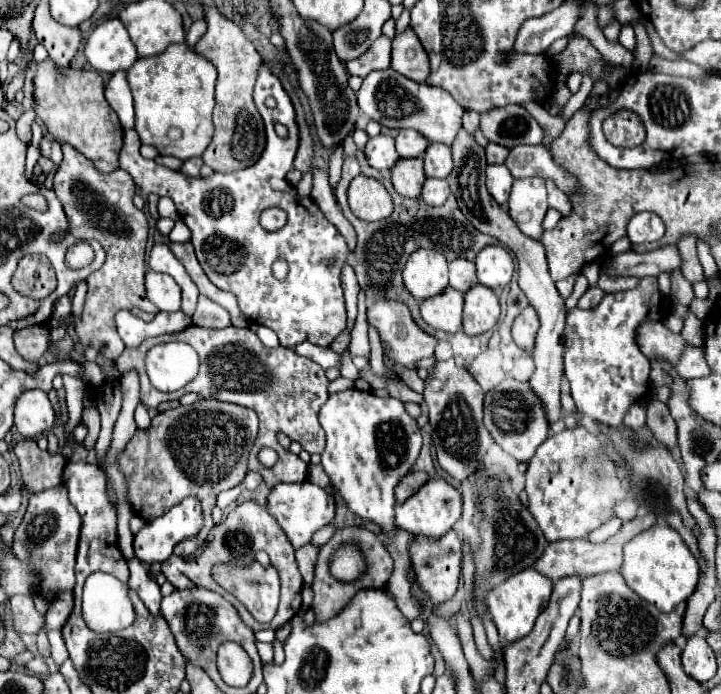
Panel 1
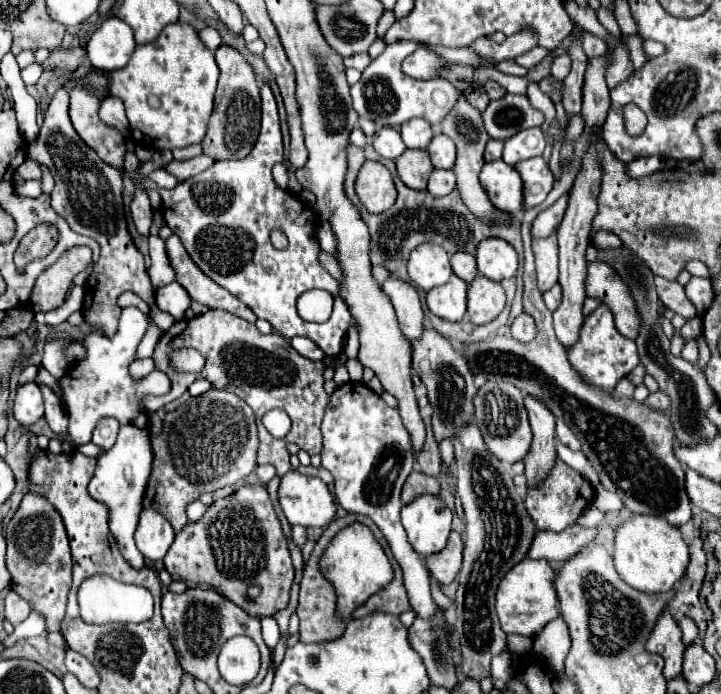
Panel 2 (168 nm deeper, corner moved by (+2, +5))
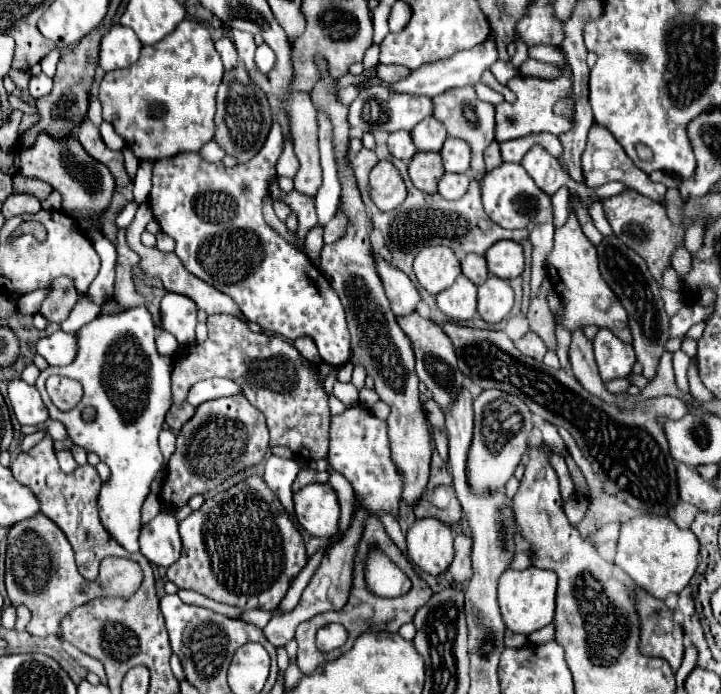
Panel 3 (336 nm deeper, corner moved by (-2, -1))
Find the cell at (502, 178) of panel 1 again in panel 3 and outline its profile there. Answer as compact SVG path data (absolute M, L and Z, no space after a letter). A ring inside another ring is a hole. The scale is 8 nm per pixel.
M501 164L485 174L481 182L481 200L487 216L501 224L501 228L531 228L553 220L553 206L549 194L545 194L521 164Z

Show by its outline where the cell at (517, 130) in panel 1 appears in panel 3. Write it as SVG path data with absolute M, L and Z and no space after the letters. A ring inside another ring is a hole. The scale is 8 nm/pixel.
M517 76L507 82L507 88L515 92L517 100L515 102L503 102L497 106L497 116L495 116L495 138L497 142L505 142L511 138L523 138L529 134L541 134L549 132L555 136L561 136L563 132L571 130L571 120L557 116L553 112L553 106L559 98L563 98L571 90L571 80L561 76L555 80L541 80L541 78L529 78L529 76Z

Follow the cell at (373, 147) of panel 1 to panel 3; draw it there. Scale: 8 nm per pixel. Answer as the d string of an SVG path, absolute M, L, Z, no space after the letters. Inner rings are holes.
M399 130L399 132L393 132L389 134L389 152L399 158L399 160L405 160L405 162L411 162L411 158L415 156L417 148L413 144L413 138L411 138L411 132L407 130Z

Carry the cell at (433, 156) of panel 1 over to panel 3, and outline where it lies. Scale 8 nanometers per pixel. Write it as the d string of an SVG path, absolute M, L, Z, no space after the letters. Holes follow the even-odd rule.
M447 138L443 144L443 166L447 172L467 172L471 164L471 146L461 138Z

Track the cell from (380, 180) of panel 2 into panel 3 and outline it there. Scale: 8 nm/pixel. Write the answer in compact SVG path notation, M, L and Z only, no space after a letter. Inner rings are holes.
M391 160L377 162L377 166L369 174L369 184L371 184L371 200L377 204L377 208L385 212L397 208L407 196L405 182Z

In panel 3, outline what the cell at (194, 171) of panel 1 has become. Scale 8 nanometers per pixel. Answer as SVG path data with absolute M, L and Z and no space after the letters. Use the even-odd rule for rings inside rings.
M211 140L201 148L201 156L205 156L205 160L211 160L211 162L221 162L225 156L225 150L221 150L219 144L215 144L215 140Z

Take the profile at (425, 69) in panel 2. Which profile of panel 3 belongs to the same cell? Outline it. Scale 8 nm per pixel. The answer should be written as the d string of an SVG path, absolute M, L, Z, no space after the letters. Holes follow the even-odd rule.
M383 64L377 66L377 76L379 76L381 80L385 80L385 82L397 82L397 80L403 80L407 74L409 74L409 70L405 70L405 68L383 66Z

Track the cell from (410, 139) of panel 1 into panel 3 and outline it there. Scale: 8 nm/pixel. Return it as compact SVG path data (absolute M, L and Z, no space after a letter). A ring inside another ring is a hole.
M429 116L421 124L417 124L417 128L413 128L411 134L413 134L415 146L419 150L429 150L429 152L439 152L447 138L445 126L433 116Z

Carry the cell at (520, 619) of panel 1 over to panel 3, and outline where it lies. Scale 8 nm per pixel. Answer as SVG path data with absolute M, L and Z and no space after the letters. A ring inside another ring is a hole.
M529 566L525 570L505 570L499 578L499 606L505 626L511 632L531 634L553 622L555 616L555 590L557 574L553 570L541 570Z

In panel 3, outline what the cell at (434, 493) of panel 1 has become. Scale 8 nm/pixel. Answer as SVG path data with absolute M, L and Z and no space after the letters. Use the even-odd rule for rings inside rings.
M415 520L407 530L407 552L417 568L439 576L453 562L453 532L439 520Z

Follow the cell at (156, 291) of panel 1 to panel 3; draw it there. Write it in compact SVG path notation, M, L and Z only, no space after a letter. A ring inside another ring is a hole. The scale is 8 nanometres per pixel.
M167 292L161 300L161 326L165 332L173 334L179 344L195 342L197 326L197 306L185 296Z

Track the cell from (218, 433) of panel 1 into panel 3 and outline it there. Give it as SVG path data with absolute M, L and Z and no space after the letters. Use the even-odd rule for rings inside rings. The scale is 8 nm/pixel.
M243 394L207 400L197 406L193 418L177 436L177 450L167 462L167 478L161 498L167 506L185 506L193 494L217 488L235 472L259 464L269 452L265 416Z

